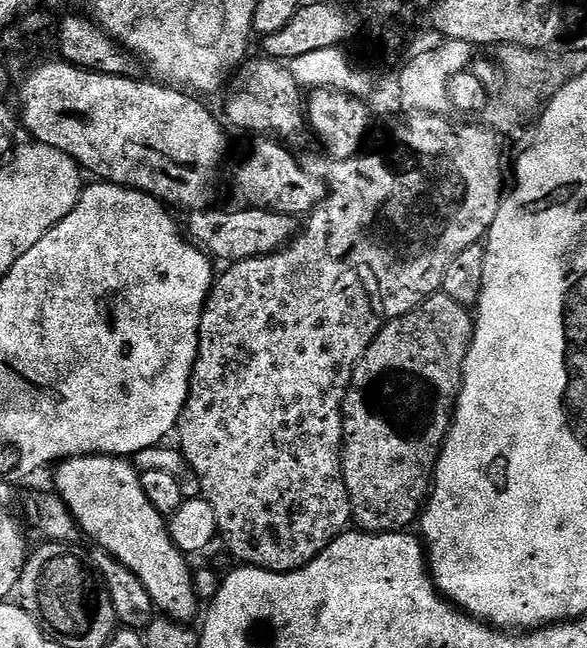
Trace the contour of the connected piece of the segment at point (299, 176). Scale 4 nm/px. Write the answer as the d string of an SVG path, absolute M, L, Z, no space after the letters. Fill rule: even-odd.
M256 138L248 157L236 172L236 190L245 205L267 208L270 212L284 212L287 216L303 217L310 214L328 197L329 181L316 172L303 168L292 152L283 148L283 143L272 138Z

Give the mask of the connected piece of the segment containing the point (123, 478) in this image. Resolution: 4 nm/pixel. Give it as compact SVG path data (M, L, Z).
M74 456L57 463L54 471L55 491L72 511L81 533L89 536L97 549L108 552L128 570L134 570L138 582L150 590L150 598L165 617L192 622L202 607L196 595L194 568L188 565L189 557L173 542L168 532L169 521L146 498L135 463L118 456Z

